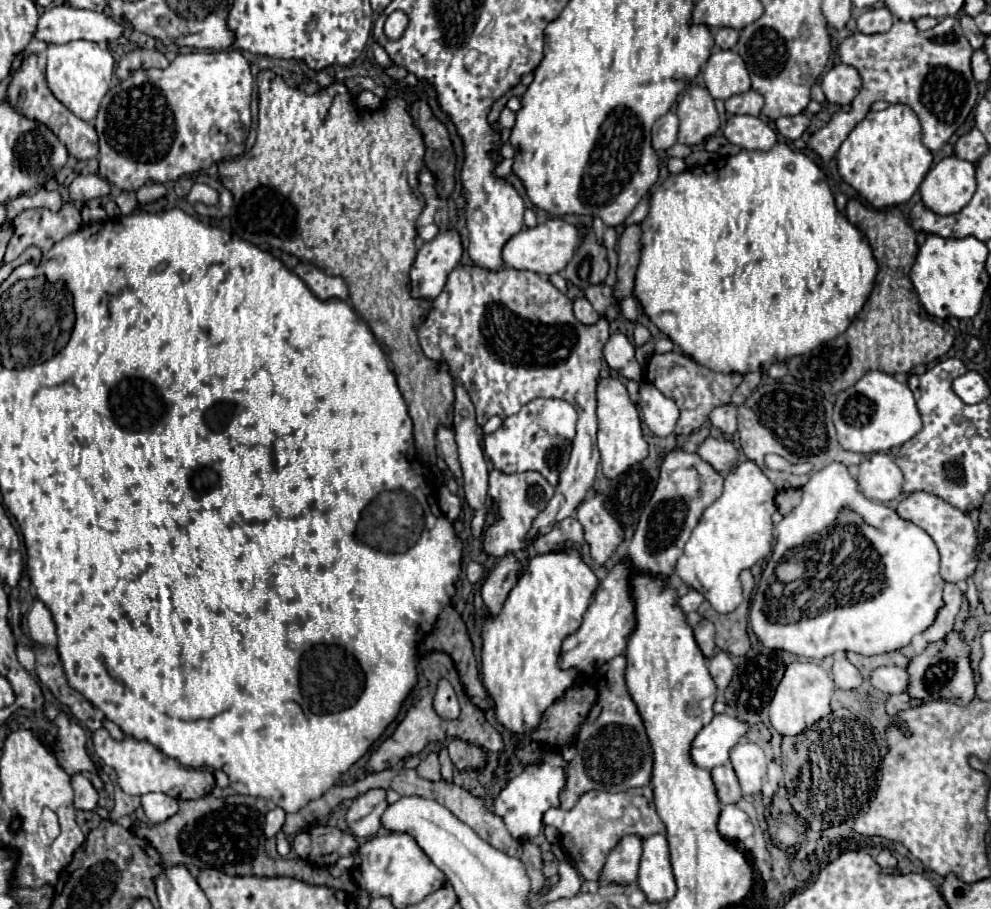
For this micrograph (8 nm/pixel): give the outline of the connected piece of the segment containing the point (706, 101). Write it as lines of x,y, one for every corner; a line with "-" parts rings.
690,86
682,94
676,106
676,116
680,120
678,142
696,146
702,144
708,136
716,134
720,128
720,118
714,106
714,98
706,88

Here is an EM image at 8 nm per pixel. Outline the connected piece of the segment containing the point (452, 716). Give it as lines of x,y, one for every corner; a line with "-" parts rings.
442,678
436,686
436,694
434,694
434,712
444,718
444,720
456,720
460,714
460,706
454,694
452,686
446,686
446,678

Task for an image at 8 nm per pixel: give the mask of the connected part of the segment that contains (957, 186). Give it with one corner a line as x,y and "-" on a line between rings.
948,156
932,166
920,184
924,206
940,216
960,212
970,202
974,190
974,166
956,156

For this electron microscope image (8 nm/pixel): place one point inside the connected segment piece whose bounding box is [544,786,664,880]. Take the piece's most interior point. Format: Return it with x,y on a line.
589,831

